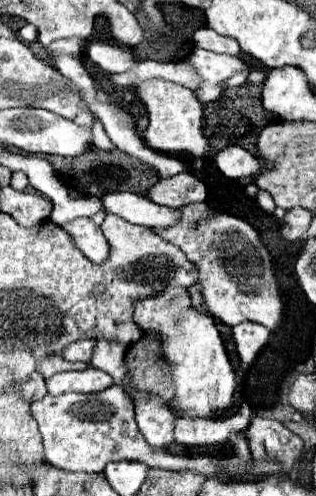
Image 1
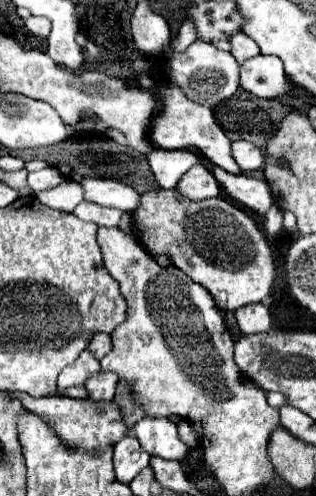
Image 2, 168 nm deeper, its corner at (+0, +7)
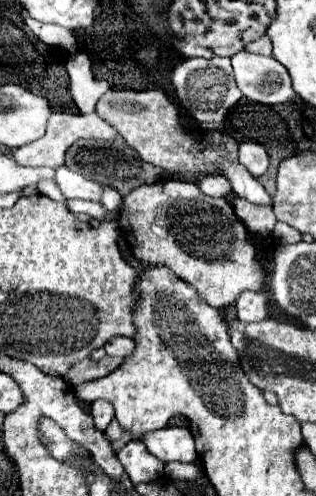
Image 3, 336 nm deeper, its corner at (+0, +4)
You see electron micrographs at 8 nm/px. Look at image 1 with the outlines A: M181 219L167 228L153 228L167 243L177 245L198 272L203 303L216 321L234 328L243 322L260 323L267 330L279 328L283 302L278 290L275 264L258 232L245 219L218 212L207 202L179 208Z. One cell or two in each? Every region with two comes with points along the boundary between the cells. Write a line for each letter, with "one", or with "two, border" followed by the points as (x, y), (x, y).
A: one

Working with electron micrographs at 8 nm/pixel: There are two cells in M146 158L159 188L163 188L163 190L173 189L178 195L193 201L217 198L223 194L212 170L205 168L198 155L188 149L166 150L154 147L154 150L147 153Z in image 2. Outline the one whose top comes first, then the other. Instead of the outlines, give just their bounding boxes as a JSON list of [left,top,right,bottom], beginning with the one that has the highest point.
[[146,147,201,190],[173,163,223,201]]

